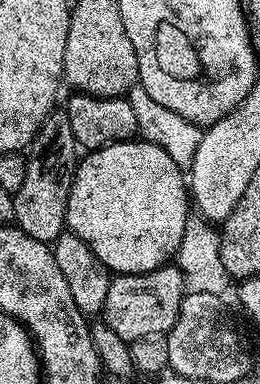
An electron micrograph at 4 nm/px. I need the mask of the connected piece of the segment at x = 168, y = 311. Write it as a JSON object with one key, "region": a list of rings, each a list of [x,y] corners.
{"region":[[[167,264],[143,274],[120,274],[110,279],[108,294],[104,300],[101,317],[106,326],[129,344],[144,336],[165,336],[176,324],[182,298],[187,293],[184,276],[177,265]]]}

